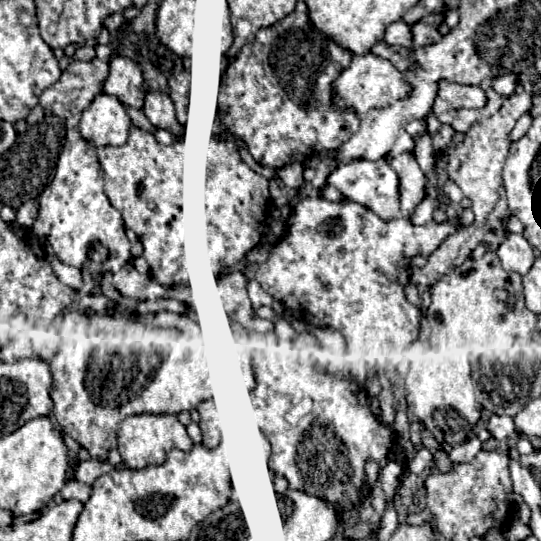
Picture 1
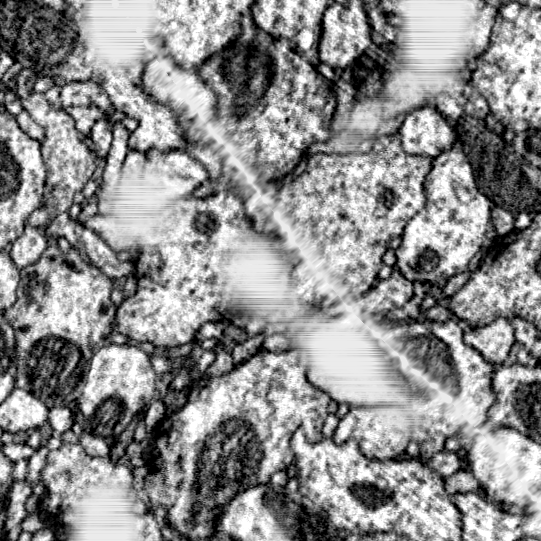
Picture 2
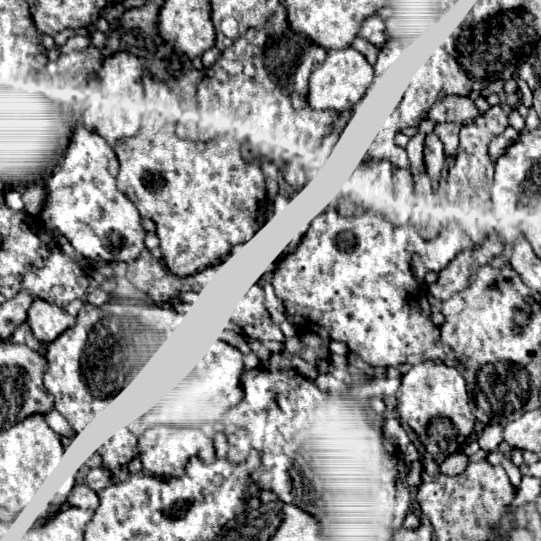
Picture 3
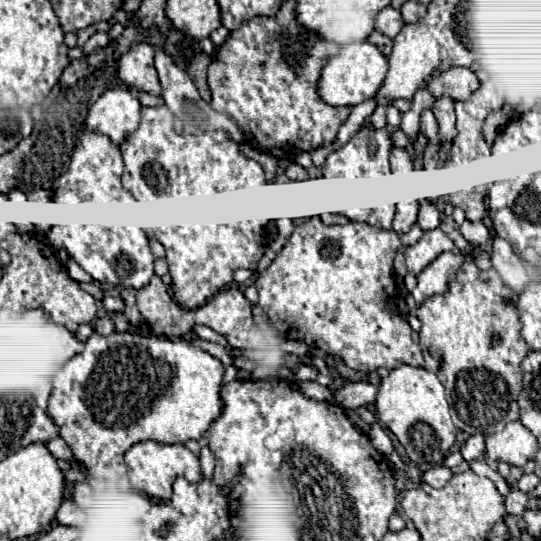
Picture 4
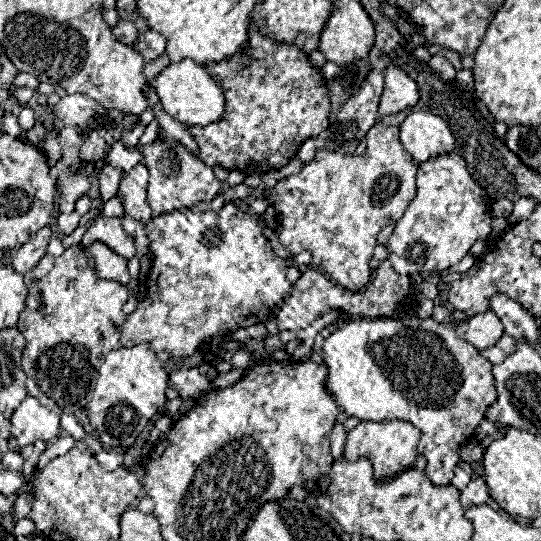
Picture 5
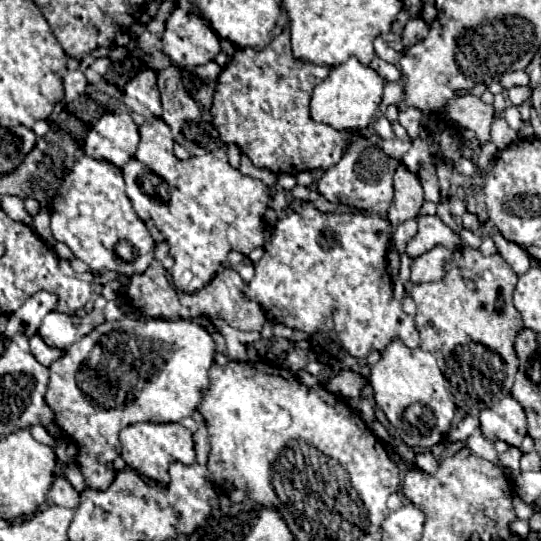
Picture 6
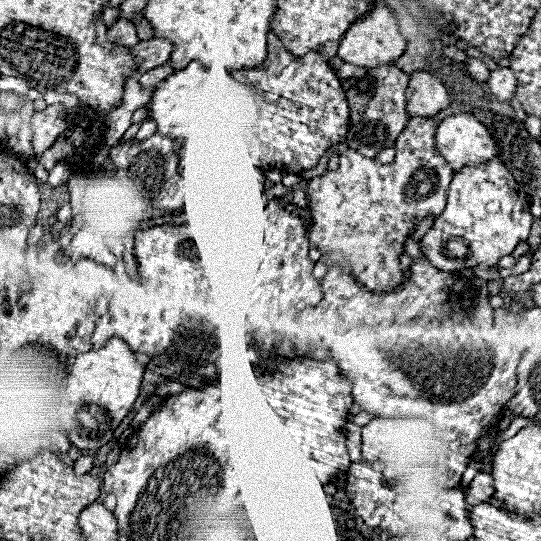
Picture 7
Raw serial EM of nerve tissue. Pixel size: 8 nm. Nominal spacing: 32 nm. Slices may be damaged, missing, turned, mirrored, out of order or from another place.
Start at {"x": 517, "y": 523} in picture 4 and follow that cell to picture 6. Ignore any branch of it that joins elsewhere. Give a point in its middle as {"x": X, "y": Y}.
{"x": 524, "y": 512}

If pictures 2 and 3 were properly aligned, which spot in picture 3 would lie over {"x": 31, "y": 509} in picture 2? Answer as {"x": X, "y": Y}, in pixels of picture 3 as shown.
{"x": 518, "y": 525}

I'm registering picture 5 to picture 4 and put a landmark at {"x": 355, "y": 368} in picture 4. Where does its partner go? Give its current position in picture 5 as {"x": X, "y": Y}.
{"x": 187, "y": 354}

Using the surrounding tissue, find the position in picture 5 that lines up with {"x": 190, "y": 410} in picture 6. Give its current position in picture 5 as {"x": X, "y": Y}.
{"x": 350, "y": 410}

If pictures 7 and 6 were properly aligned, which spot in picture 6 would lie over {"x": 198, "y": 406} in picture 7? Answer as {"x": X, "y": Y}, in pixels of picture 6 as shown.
{"x": 309, "y": 404}

